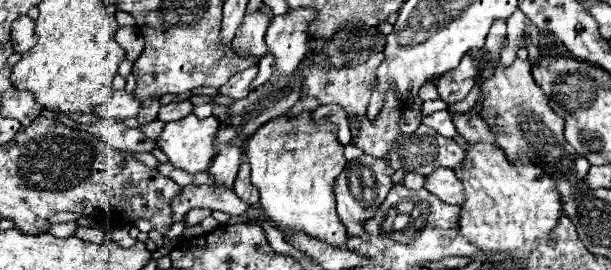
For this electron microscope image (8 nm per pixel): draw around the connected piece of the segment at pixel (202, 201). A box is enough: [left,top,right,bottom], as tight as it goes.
[172,186,248,222]

